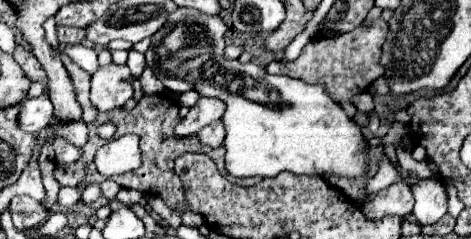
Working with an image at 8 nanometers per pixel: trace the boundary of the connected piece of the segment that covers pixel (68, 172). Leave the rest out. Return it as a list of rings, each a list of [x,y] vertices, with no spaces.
[[[88,124],[88,142],[82,146],[82,158],[76,160],[74,164],[68,164],[68,166],[62,166],[62,164],[56,164],[54,168],[54,178],[58,180],[58,184],[70,184],[70,186],[78,186],[78,184],[100,184],[104,182],[104,176],[100,176],[96,172],[96,166],[94,166],[95,154],[101,146],[110,142],[110,140],[100,140],[96,136],[96,126],[98,124]]]

